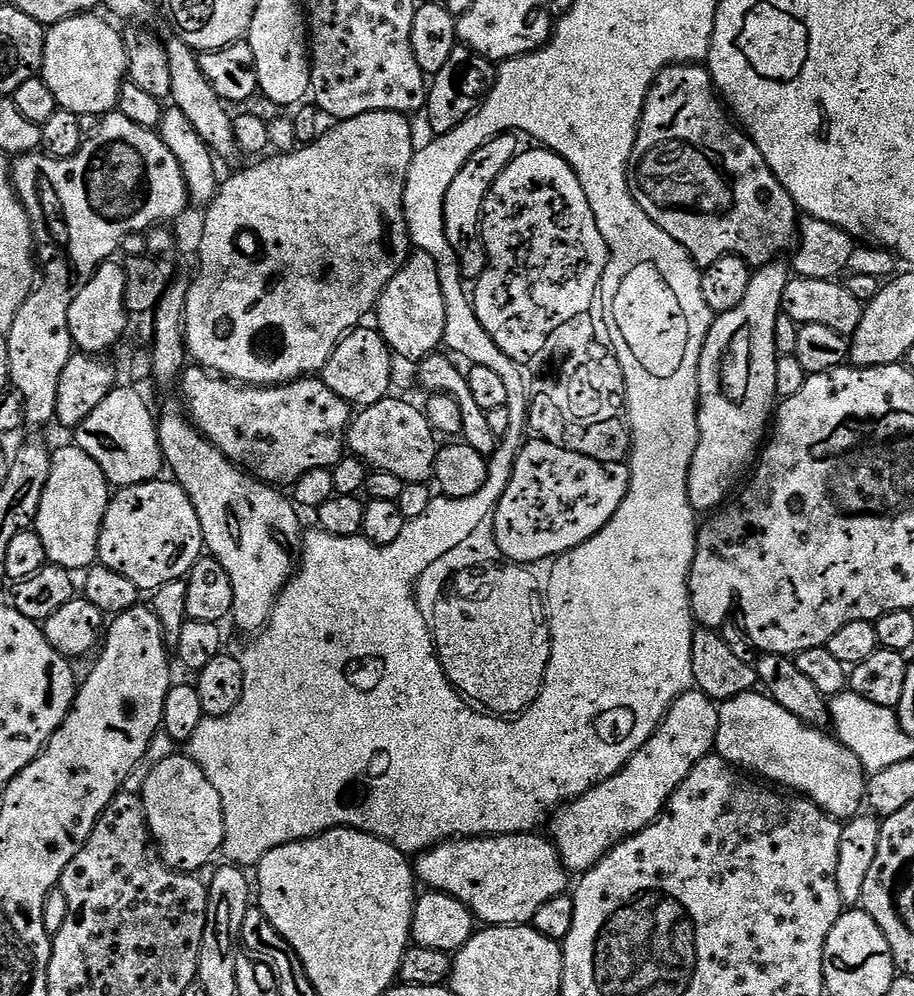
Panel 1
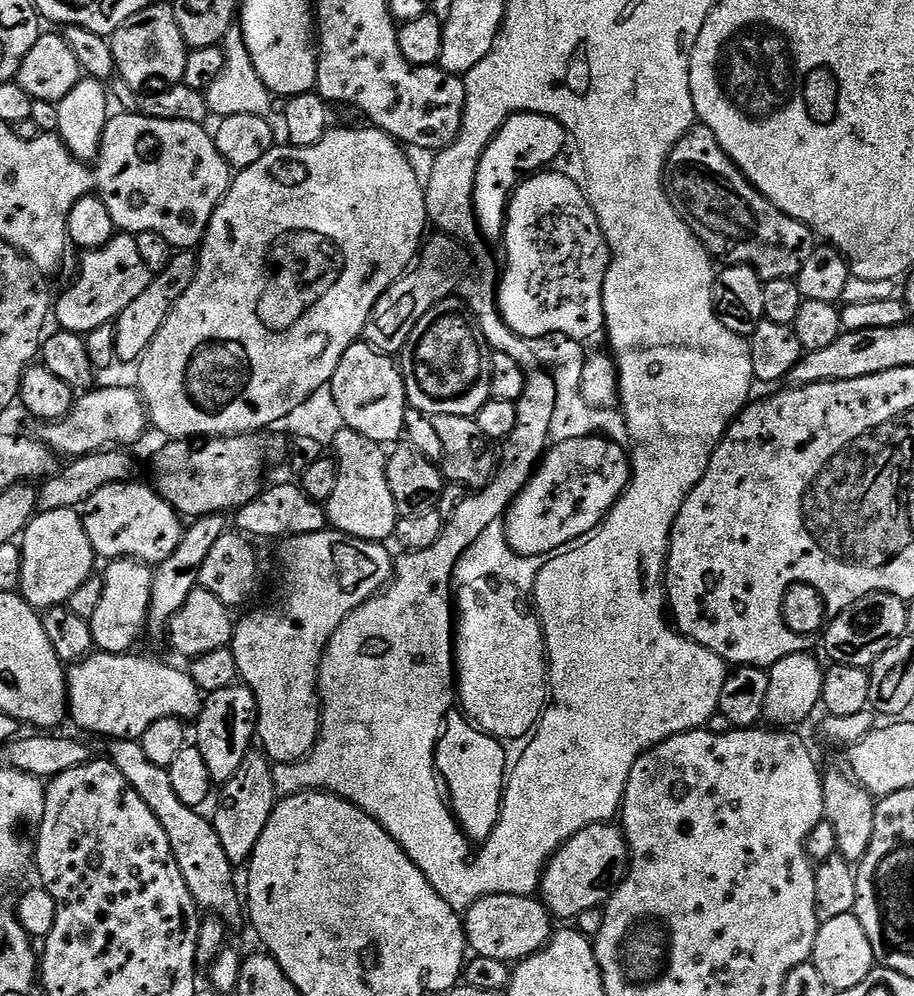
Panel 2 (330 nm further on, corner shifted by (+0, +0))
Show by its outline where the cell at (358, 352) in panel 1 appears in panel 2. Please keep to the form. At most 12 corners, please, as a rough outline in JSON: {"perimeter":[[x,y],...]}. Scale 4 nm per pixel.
{"perimeter":[[352,344],[331,388],[344,427],[381,446],[405,435],[400,365]]}

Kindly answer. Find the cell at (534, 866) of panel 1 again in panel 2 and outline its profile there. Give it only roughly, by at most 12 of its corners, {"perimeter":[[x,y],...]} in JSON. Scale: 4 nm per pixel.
{"perimeter":[[615,823],[578,830],[538,896],[557,921],[603,908],[628,873]]}

